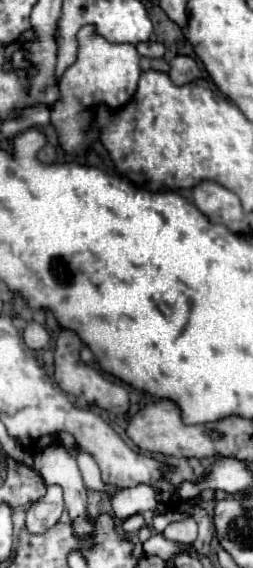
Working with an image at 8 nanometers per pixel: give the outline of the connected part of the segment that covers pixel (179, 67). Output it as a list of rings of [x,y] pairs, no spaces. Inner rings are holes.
[[[174,57],[170,61],[170,73],[168,75],[174,81],[174,85],[192,83],[194,79],[198,79],[198,65],[190,57]]]

